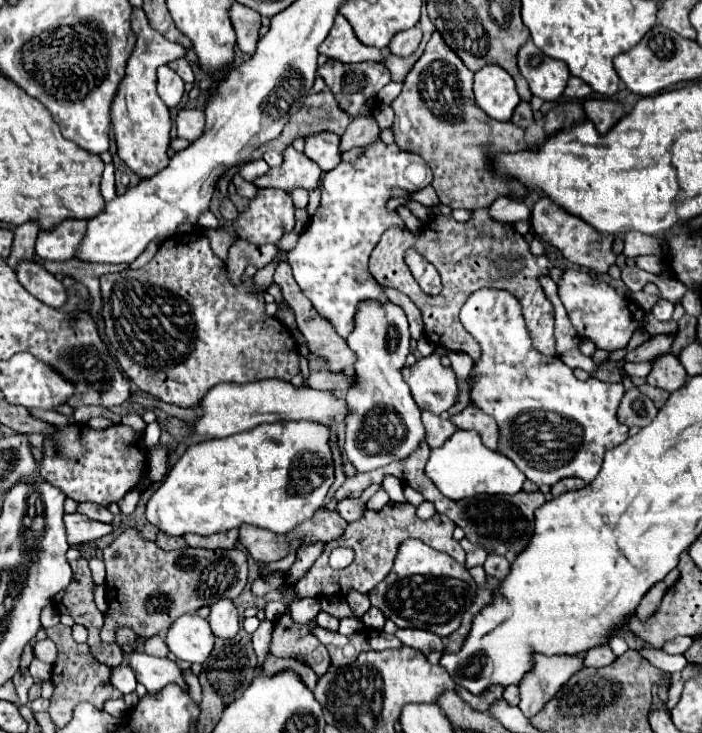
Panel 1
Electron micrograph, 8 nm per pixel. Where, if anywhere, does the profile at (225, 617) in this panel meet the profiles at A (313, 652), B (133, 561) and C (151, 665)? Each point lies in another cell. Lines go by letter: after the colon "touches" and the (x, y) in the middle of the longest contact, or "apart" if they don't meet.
A: apart
B: touches (221, 598)
C: apart

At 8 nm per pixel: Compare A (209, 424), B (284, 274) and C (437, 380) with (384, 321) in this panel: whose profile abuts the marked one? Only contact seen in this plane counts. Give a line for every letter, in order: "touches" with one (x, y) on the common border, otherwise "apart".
A: touches (346, 410)
B: touches (352, 352)
C: touches (410, 390)

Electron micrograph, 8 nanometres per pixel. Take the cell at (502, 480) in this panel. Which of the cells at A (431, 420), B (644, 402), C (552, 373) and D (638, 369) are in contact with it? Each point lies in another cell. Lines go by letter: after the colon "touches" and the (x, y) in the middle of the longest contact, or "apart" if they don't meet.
A: touches (445, 440)
B: apart
C: touches (513, 462)
D: apart

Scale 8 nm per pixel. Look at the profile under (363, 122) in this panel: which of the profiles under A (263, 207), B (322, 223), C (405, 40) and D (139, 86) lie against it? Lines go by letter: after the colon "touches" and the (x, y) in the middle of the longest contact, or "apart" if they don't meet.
A: apart
B: touches (370, 143)
C: apart
D: apart

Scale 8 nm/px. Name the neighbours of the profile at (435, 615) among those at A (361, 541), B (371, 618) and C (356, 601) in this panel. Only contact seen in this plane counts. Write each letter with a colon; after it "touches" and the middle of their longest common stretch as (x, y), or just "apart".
A: touches (422, 542)
B: touches (379, 610)
C: touches (369, 599)

